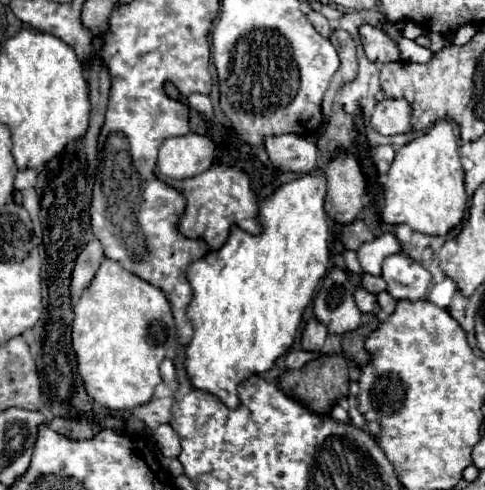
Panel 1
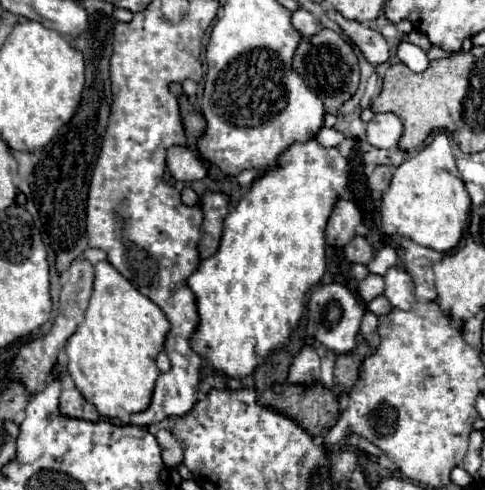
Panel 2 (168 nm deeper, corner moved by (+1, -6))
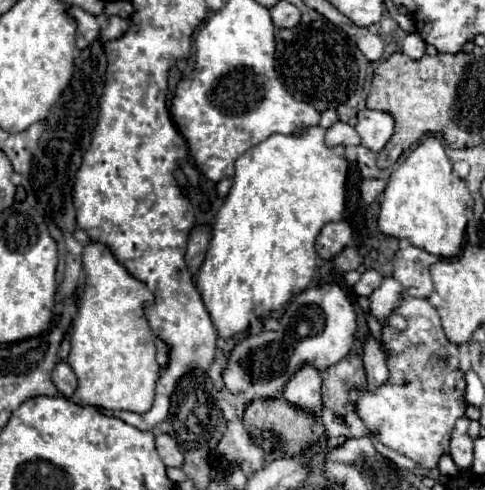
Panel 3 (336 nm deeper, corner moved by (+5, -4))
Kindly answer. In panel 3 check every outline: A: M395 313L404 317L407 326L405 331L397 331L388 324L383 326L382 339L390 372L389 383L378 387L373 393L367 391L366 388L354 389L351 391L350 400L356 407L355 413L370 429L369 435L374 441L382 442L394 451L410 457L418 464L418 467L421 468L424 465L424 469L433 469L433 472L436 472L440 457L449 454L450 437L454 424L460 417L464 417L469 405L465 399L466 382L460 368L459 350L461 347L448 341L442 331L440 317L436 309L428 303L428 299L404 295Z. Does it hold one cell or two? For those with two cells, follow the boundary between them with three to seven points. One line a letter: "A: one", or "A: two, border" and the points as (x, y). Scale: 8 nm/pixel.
A: one

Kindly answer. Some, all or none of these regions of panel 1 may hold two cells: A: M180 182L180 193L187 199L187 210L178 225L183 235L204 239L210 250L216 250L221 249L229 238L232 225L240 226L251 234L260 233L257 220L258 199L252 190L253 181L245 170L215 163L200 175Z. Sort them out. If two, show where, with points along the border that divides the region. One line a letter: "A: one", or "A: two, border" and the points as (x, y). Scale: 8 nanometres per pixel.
A: one

